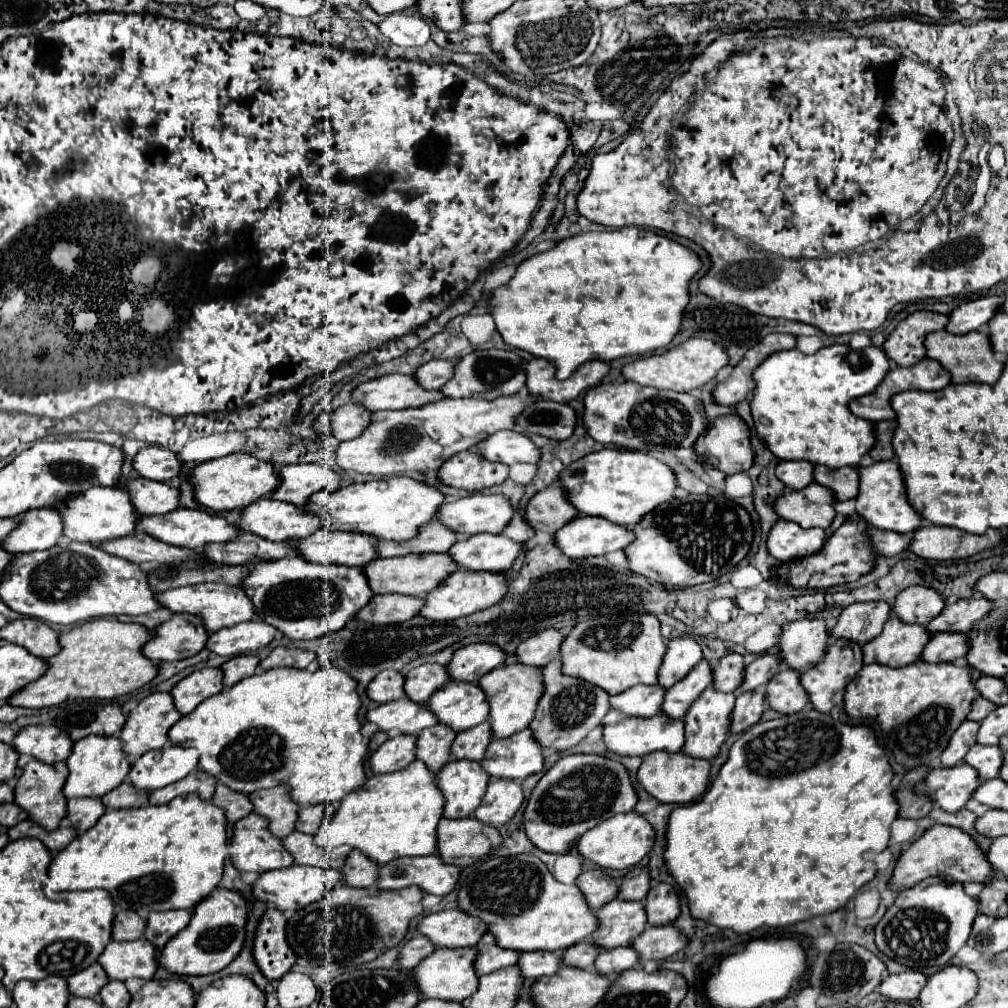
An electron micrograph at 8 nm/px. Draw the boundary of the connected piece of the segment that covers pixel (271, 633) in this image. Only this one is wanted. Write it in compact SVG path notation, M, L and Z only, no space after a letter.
M256 619L256 621L238 623L230 629L226 627L226 629L212 633L206 643L206 649L222 657L246 655L246 653L254 653L266 647L276 635L278 635L276 627L270 627L268 623Z

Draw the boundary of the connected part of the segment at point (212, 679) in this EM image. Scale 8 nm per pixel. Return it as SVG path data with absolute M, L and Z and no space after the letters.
M198 669L184 677L180 683L174 685L170 691L174 705L182 715L194 711L204 699L220 693L222 685L222 671L220 669Z

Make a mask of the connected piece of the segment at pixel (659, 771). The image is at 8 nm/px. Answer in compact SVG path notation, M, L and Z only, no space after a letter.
M654 751L642 757L642 765L636 775L638 783L654 799L658 799L660 803L678 803L678 805L686 805L702 797L708 787L708 777L710 777L708 761L692 759L684 753L666 753L666 751Z

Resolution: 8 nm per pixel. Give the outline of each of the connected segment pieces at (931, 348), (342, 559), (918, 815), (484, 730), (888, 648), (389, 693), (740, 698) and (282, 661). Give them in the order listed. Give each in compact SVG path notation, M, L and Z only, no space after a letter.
M934 331L926 337L926 355L940 361L950 373L952 373L952 383L996 383L1004 371L1004 363L994 357L990 337L988 333L966 333L966 335L950 335L948 331Z
M320 529L314 535L298 541L294 547L298 553L312 563L334 563L334 565L366 565L378 557L374 551L378 539L356 531L334 531Z
M916 767L902 777L902 781L900 781L900 785L894 793L894 797L900 805L898 817L902 817L902 819L922 819L922 817L926 817L926 813L930 813L932 801L926 795L914 793L914 785L918 783L918 779L922 781L926 777L926 773L928 773L928 767Z
M482 723L476 727L470 727L466 731L460 731L450 747L450 755L454 759L470 759L470 761L480 761L484 757L486 747L490 745L492 735L490 735L490 723Z
M890 617L884 623L882 633L862 645L864 663L880 663L888 667L910 665L920 659L922 647L928 643L930 635L922 625L908 625L900 619Z
M380 671L370 685L366 695L376 703L388 703L404 697L404 677L398 671Z
M750 691L750 693L738 693L736 703L730 715L730 733L742 733L748 727L756 725L764 711L764 695Z
M276 647L266 659L260 661L262 669L274 669L274 667L296 667L304 669L312 659L314 651L302 651L296 647Z

